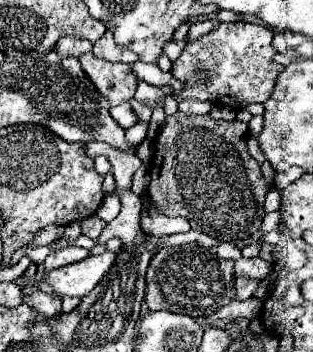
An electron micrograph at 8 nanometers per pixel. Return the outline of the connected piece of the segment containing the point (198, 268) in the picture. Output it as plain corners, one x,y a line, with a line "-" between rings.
197,243
169,247
159,251
147,269
147,295
149,311
175,311
191,317
209,315
235,299
235,271
233,261
219,259
215,249
205,249

